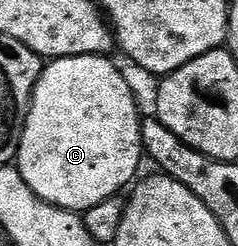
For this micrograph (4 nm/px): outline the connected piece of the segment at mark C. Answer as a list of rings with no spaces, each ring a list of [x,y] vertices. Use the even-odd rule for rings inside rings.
[[[78,55],[50,60],[39,75],[31,95],[27,120],[23,122],[17,170],[38,199],[55,207],[64,207],[66,211],[82,213],[93,209],[93,205],[101,205],[101,201],[116,198],[119,190],[140,174],[139,162],[145,159],[141,114],[135,104],[135,95],[126,77],[109,60],[107,55]]]

